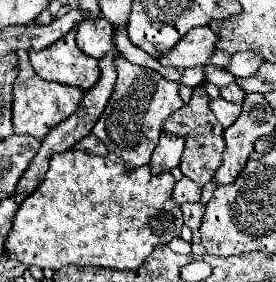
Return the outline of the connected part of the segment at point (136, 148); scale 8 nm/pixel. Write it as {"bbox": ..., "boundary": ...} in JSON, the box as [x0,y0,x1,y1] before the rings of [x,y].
{"bbox":[92,56,184,170],"boundary":[[[120,56],[114,60],[118,80],[114,86],[114,96],[110,96],[102,116],[92,128],[92,134],[102,140],[108,148],[108,152],[114,152],[126,162],[128,170],[134,170],[138,166],[144,166],[150,162],[150,156],[158,144],[158,136],[162,132],[162,124],[184,106],[182,98],[178,96],[178,84],[168,82],[162,74],[134,66]]]}

